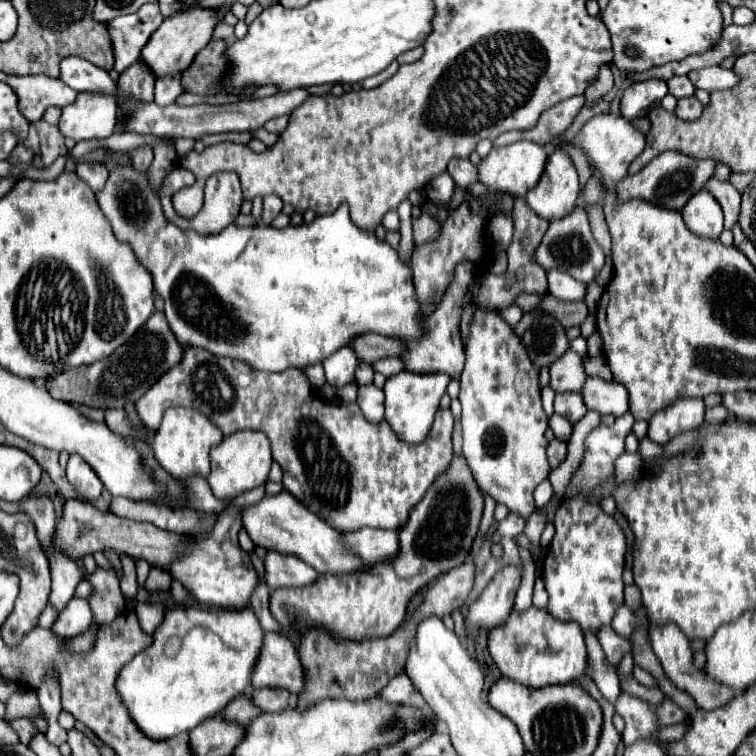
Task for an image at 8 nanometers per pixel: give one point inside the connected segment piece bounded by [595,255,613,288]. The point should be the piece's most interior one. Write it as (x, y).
(605, 275)

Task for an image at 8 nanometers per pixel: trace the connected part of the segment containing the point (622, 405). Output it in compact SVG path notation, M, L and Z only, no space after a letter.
M588 377L582 389L582 397L588 409L596 409L602 415L610 413L620 417L628 411L628 391L616 381L606 383L598 377Z

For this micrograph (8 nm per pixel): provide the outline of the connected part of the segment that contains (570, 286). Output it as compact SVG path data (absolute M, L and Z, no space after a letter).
M548 269L548 293L556 299L584 299L586 285L560 269Z

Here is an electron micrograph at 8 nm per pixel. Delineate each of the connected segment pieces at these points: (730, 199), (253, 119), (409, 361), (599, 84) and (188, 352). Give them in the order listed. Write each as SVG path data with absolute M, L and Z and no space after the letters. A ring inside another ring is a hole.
M714 177L706 183L706 189L716 197L716 201L724 211L724 229L732 229L738 223L742 195L730 183L722 183Z
M294 89L292 93L276 93L266 99L258 101L240 101L232 105L190 105L180 107L176 103L160 107L156 103L138 103L138 101L124 101L122 107L128 109L128 131L136 133L152 133L156 137L190 137L200 139L202 135L212 133L228 133L228 131L254 131L260 129L266 121L290 115L298 105L302 105L310 93L306 89Z
M464 259L454 269L454 279L448 285L442 303L438 309L426 319L426 333L418 341L406 341L406 351L402 353L405 369L412 373L448 373L452 379L458 379L464 369L464 341L460 333L462 309L466 303L466 295L470 291L470 283L474 279L474 265Z
M604 65L604 69L600 69L598 77L596 77L596 85L592 85L592 89L588 89L586 95L586 103L594 103L596 99L604 97L614 85L614 79L612 79L612 71L610 71L610 65Z
M184 347L182 359L174 365L144 397L136 401L136 411L146 427L156 429L162 421L162 413L168 407L192 407L206 415L224 435L244 429L264 431L272 443L274 461L280 463L284 471L284 489L296 499L304 501L314 513L340 531L358 531L364 527L378 529L402 529L408 523L408 515L414 505L432 487L434 479L444 475L450 467L452 453L452 429L454 419L450 409L440 409L436 413L434 425L428 437L418 445L408 445L398 439L386 421L370 423L360 413L358 403L348 405L324 405L324 401L310 387L310 381L302 369L288 369L284 373L262 373L252 371L244 361L216 357L204 349Z

